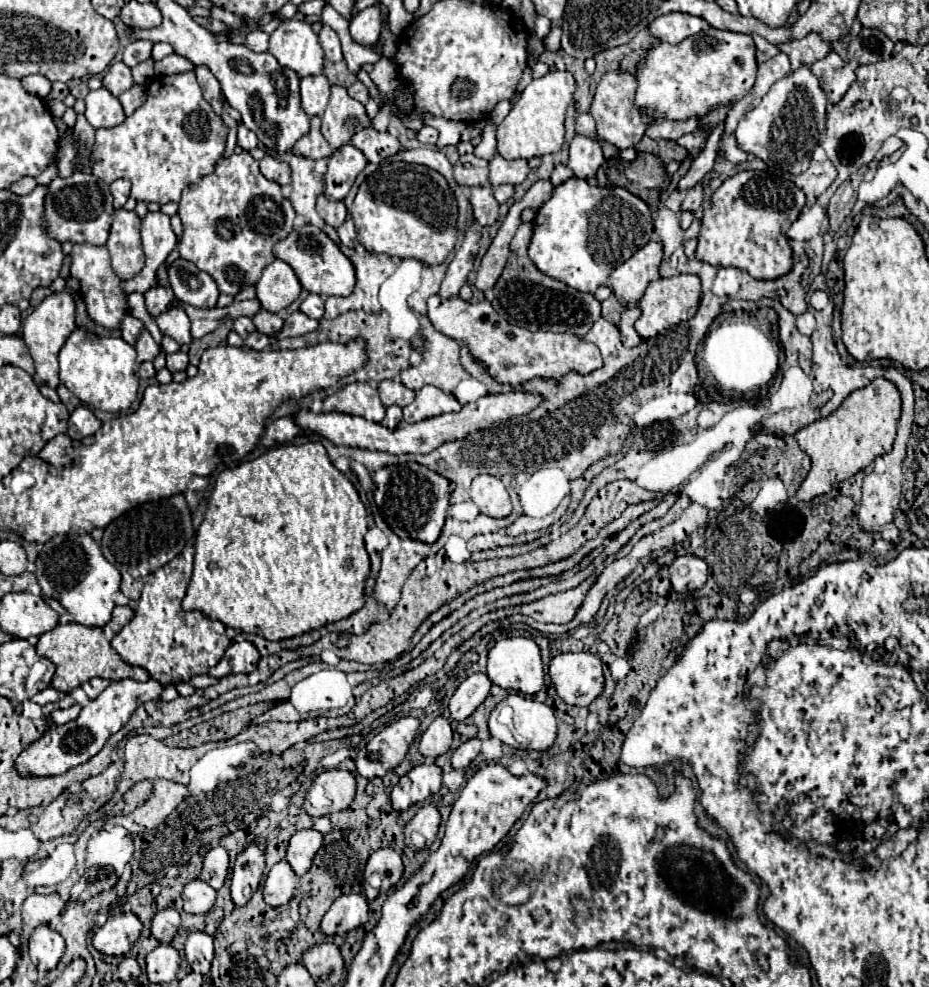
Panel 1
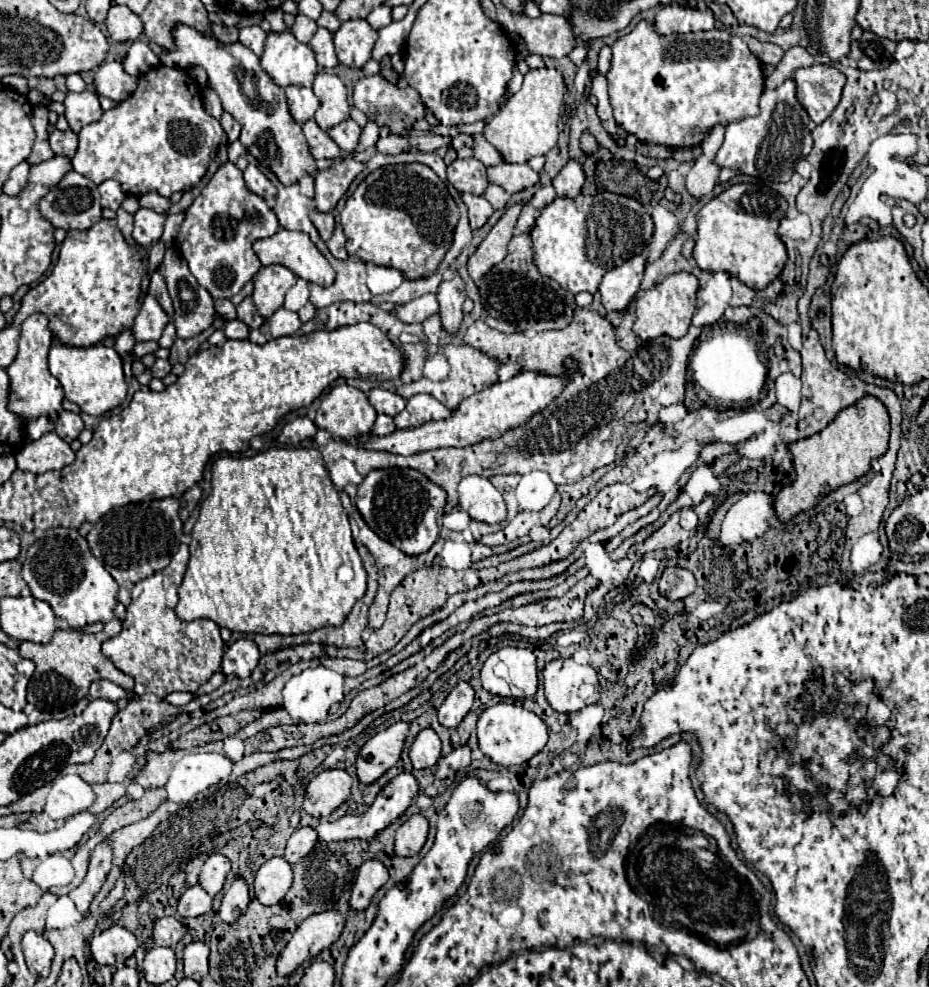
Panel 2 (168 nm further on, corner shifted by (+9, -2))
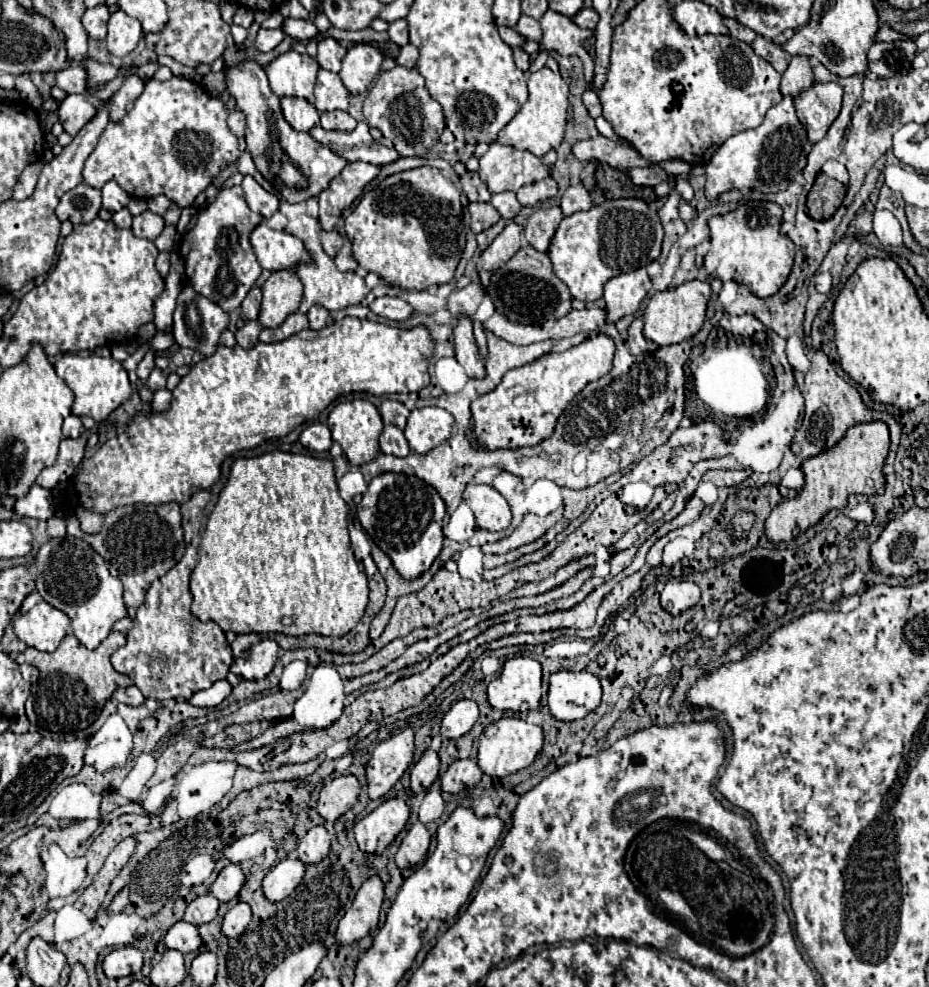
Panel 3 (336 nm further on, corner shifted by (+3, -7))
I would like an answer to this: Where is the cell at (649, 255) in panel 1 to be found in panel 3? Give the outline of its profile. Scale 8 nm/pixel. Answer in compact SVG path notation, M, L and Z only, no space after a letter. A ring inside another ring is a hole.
M644 267L618 275L618 277L612 277L604 287L608 319L612 323L616 323L624 315L636 313L650 287L652 287L652 283L650 283L650 277Z

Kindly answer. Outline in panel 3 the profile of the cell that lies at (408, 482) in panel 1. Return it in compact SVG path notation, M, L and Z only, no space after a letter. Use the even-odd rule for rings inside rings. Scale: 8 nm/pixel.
M382 473L374 477L368 485L368 491L358 505L358 521L368 533L368 537L390 557L394 569L404 579L420 577L442 551L444 535L442 531L428 531L432 523L442 527L446 515L446 505L440 499L438 491L426 485L414 475L402 473Z

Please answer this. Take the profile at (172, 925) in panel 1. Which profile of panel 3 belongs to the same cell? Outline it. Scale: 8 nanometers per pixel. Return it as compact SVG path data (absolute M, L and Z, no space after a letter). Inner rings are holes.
M178 921L166 933L168 949L176 949L180 953L190 953L190 951L198 951L200 945L202 945L202 939L198 935L198 927L190 925L186 921Z

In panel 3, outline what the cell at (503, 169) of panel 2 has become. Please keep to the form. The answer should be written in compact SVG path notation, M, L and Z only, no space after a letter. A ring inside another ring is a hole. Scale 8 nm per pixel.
M548 177L548 179L542 179L538 183L520 187L516 195L518 195L518 201L522 207L538 207L544 201L552 199L556 193L558 193L558 185L552 177Z

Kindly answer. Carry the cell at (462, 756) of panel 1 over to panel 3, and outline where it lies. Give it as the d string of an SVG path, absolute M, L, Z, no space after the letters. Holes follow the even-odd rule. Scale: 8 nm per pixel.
M458 759L446 769L446 773L442 775L440 781L442 781L442 789L446 793L456 795L456 793L462 793L464 789L470 789L470 787L478 785L480 779L482 779L482 771L480 771L476 761Z

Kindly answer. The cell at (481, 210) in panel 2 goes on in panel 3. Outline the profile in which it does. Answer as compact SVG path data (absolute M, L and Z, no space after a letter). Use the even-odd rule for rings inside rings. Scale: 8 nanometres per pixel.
M470 203L470 215L472 215L472 231L480 233L494 223L498 223L500 213L490 203Z

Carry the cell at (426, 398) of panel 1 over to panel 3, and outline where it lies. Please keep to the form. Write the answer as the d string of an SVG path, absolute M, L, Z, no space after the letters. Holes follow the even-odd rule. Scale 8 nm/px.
M422 407L414 409L408 417L404 435L410 445L420 455L430 453L430 449L436 449L452 435L454 417L440 409L440 407Z

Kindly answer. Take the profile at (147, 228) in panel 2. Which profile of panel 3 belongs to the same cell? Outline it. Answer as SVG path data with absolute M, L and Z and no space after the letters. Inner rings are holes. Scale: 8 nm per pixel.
M144 211L140 215L134 215L132 219L132 231L136 237L144 237L154 241L164 229L164 219L152 211Z

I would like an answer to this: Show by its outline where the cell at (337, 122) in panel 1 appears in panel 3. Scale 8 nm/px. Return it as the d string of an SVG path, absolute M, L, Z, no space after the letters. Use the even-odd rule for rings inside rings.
M326 69L318 71L316 87L314 87L314 107L318 111L334 111L334 109L348 109L348 89L342 85L342 79L336 73Z

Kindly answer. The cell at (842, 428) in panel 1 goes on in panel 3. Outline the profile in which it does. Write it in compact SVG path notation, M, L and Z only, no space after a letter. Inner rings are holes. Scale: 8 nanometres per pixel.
M882 421L862 423L848 429L842 441L838 441L836 447L810 457L802 463L804 471L804 489L794 497L778 503L770 517L766 519L764 533L768 541L780 543L790 541L794 535L794 529L800 529L804 533L808 527L816 525L828 511L832 509L844 509L850 495L876 495L884 491L886 479L882 475L882 465L888 455L890 447L890 435L888 427Z

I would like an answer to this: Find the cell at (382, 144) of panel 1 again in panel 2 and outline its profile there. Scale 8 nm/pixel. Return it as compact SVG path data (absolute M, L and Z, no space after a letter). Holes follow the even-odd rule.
M352 118L346 120L346 122L340 122L338 126L334 126L334 128L328 130L328 136L340 146L340 150L342 150L344 154L356 152L360 134L362 134L362 128L360 128Z

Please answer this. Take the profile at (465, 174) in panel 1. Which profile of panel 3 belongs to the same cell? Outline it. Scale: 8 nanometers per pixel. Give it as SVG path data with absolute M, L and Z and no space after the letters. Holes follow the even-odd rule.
M466 173L464 177L460 177L462 189L466 193L466 197L474 203L474 201L490 201L490 191L484 185L484 181L478 177L478 173Z

